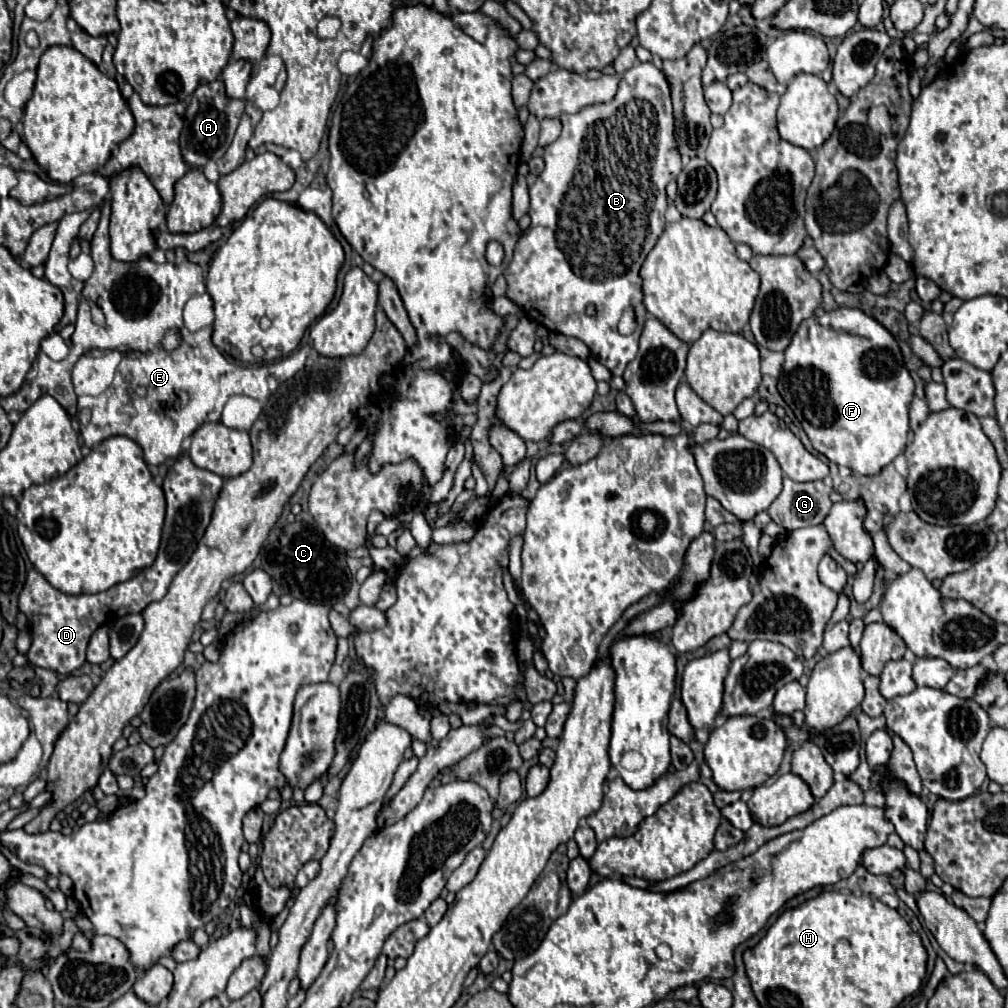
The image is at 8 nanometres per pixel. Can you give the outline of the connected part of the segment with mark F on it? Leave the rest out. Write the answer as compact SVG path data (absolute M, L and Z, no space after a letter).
M829 311L820 317L812 317L801 322L789 348L785 350L785 364L779 376L779 392L783 400L791 406L793 414L801 422L813 448L819 454L863 476L875 476L887 464L893 464L895 456L898 457L898 462L906 462L905 444L907 447L907 444L913 441L915 432L909 420L909 404L913 398L915 384L913 378L909 376L909 370L903 364L899 344L877 322L871 334L867 338L861 338L855 334L837 332L831 330L829 326L823 326L827 324L827 314Z

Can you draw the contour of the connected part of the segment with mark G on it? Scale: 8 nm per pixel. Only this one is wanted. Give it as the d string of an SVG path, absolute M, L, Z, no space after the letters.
M783 478L783 490L769 506L767 514L771 520L785 530L797 530L805 526L823 524L829 514L831 488L817 482L793 482L791 478Z

